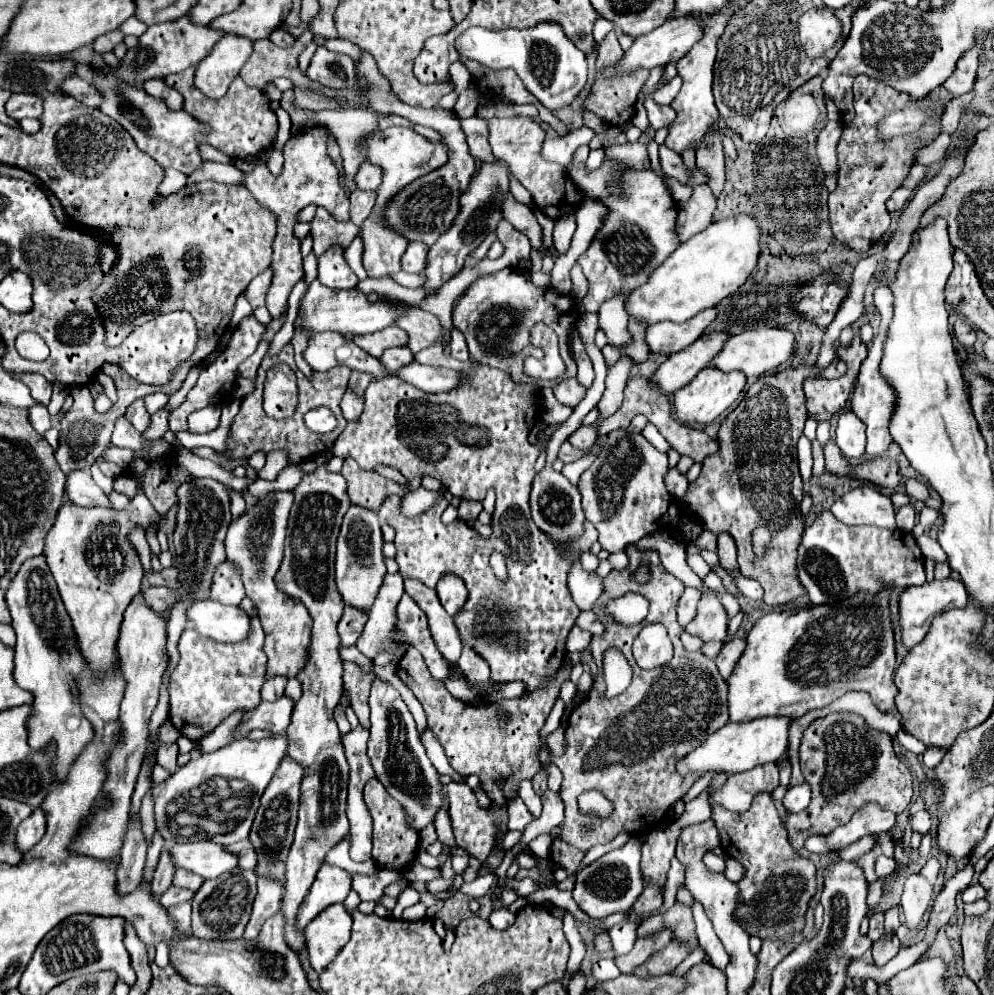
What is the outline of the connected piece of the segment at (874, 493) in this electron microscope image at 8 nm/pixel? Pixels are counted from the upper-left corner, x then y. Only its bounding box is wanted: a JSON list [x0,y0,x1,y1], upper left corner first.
[831,485,895,530]

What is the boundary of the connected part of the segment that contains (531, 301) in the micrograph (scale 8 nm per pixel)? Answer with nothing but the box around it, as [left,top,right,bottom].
[453,268,577,380]

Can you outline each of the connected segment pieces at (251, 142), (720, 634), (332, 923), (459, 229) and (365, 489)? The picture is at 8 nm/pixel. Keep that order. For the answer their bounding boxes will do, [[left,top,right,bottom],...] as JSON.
[[165,66,277,158],[687,586,727,642],[305,904,351,974],[421,160,509,292],[343,460,405,510]]

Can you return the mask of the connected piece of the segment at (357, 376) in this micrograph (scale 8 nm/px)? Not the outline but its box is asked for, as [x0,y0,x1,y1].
[349,372,373,398]

